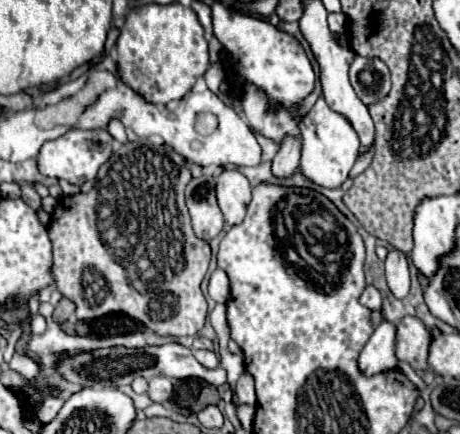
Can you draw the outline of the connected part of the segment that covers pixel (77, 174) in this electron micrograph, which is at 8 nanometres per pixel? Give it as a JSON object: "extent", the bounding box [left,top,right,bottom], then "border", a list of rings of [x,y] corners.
{"extent":[37,130,113,184],"border":[[[69,130],[67,134],[49,140],[41,146],[39,156],[37,156],[37,164],[39,164],[39,172],[51,178],[63,178],[71,184],[83,184],[85,180],[93,180],[99,166],[103,162],[107,162],[107,158],[113,154],[111,148],[113,138],[103,130],[103,132],[93,132],[93,130]]]}

